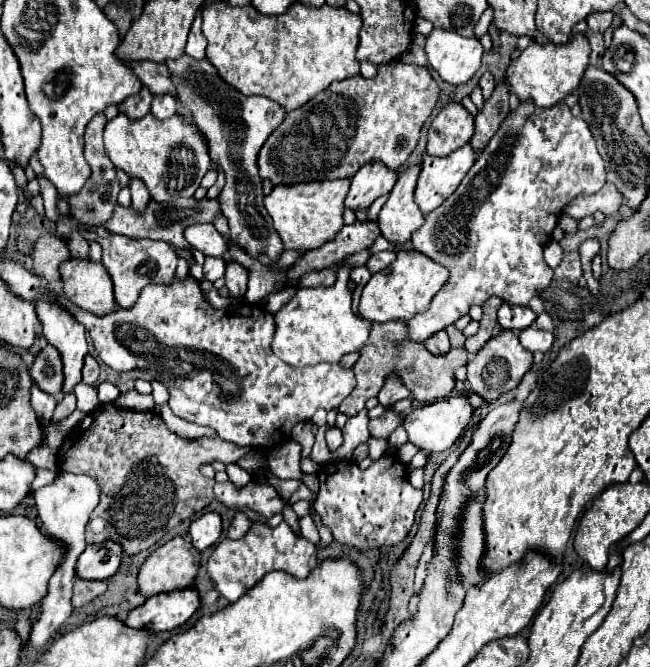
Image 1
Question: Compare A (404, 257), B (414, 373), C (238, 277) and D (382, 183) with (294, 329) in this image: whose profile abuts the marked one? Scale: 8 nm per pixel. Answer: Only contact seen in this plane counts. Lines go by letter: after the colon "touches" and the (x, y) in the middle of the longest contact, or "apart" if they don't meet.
A: touches (366, 319)
B: touches (367, 337)
C: apart
D: apart

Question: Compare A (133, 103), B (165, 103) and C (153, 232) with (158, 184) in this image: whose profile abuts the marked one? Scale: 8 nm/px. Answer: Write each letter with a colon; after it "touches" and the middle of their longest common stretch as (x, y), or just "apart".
A: touches (133, 119)
B: touches (161, 119)
C: touches (161, 203)

